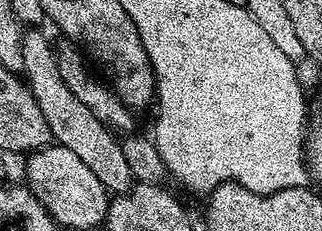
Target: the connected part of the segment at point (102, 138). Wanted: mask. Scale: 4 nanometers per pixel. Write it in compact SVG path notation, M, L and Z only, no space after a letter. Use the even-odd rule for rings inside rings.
M37 31L29 34L25 40L25 60L31 72L29 78L33 78L33 81L27 85L32 95L35 96L35 102L40 112L43 113L43 118L51 128L54 141L66 147L68 151L74 152L75 156L82 160L91 172L94 172L99 182L110 193L125 193L132 189L135 179L133 173L130 172L127 158L123 154L120 139L113 136L106 121L100 119L93 109L76 98L71 88L64 85L64 81L61 81L57 74L57 66L53 62L49 48ZM43 85L47 85L47 92L41 91Z

